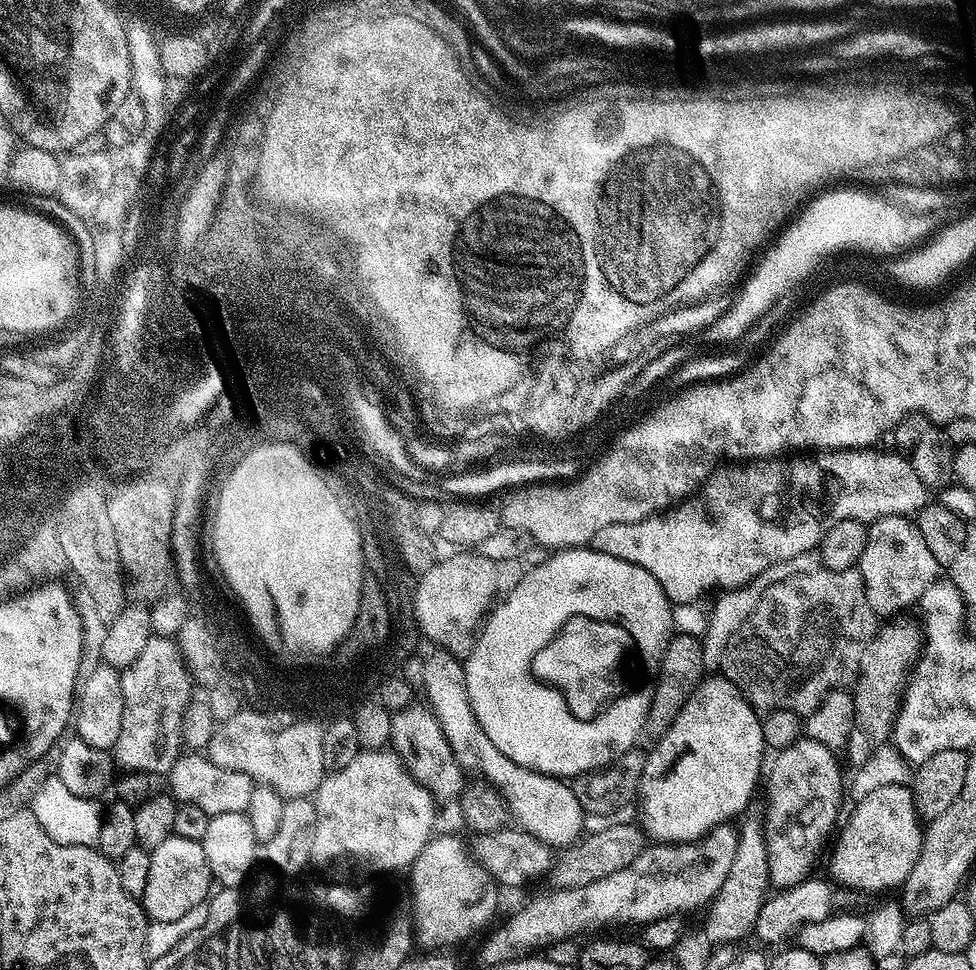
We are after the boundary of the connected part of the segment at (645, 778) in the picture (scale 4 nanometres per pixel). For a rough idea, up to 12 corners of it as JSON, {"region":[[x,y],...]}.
{"region":[[722,674],[700,681],[644,761],[660,842],[739,817],[762,720]]}

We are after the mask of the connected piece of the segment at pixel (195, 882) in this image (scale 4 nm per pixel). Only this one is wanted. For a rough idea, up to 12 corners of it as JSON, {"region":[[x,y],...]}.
{"region":[[172,835],[151,849],[142,905],[174,922],[209,899],[201,841]]}

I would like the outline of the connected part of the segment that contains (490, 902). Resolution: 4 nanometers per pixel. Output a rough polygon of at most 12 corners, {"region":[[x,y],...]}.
{"region":[[433,835],[410,866],[418,936],[440,950],[488,924],[497,889]]}

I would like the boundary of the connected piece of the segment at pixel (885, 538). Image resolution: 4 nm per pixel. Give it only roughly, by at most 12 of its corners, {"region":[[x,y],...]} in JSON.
{"region":[[909,517],[868,524],[858,571],[877,617],[941,568]]}

